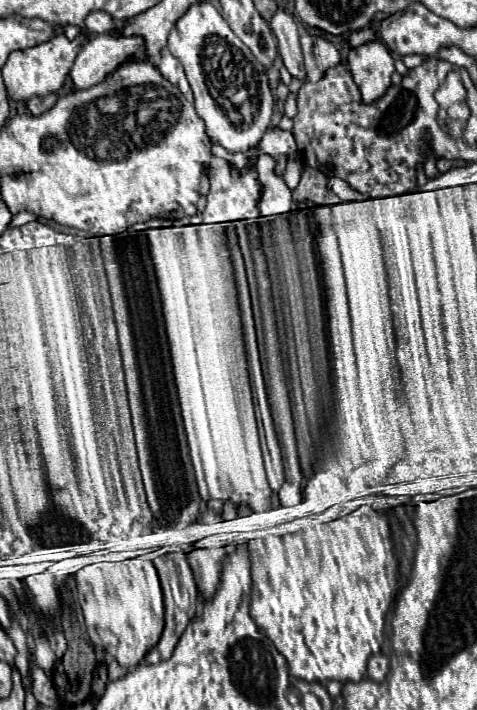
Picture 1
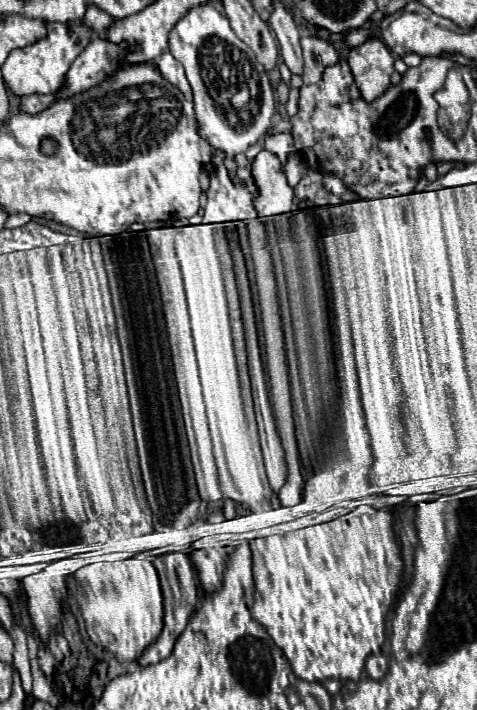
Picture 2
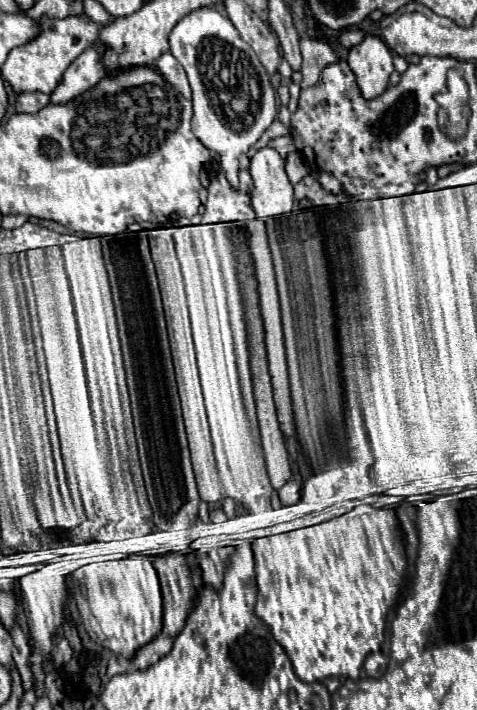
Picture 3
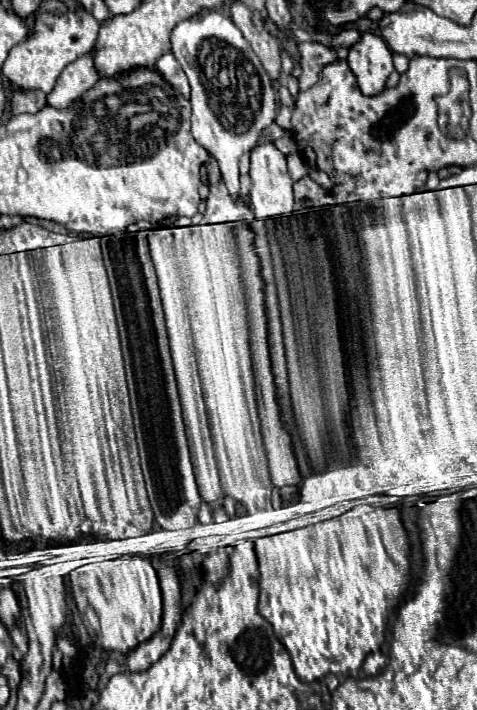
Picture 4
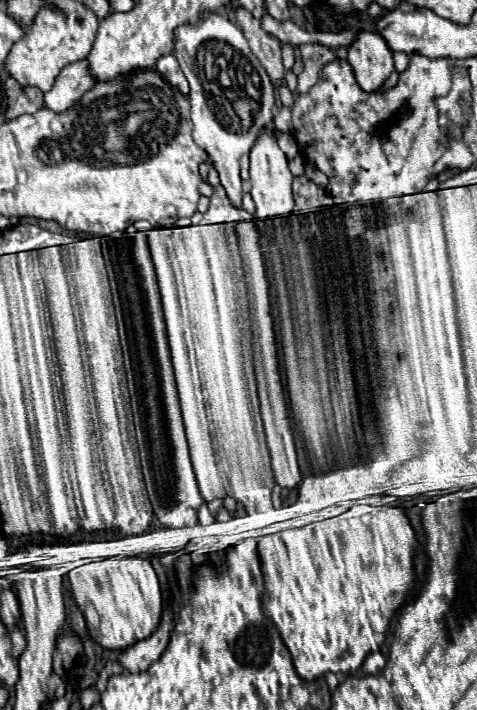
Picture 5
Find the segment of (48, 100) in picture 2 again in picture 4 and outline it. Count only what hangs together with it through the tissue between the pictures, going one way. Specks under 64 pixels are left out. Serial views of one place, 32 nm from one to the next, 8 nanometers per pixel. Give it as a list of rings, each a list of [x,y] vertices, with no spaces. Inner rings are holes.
[[[14,88],[14,98],[12,98],[12,114],[22,114],[22,112],[38,112],[40,108],[46,106],[46,94],[40,90],[16,90]]]

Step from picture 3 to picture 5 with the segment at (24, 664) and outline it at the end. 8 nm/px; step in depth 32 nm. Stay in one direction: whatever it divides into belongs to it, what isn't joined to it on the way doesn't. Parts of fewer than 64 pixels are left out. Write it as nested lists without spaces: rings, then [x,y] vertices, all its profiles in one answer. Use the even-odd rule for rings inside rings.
[[[14,628],[14,630],[10,632],[10,638],[12,638],[12,644],[14,644],[14,650],[12,650],[12,654],[14,654],[16,658],[20,658],[20,656],[22,656],[22,652],[24,652],[24,648],[26,648],[24,634],[22,634],[18,628]]]

